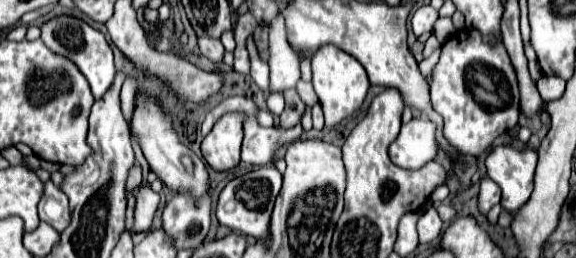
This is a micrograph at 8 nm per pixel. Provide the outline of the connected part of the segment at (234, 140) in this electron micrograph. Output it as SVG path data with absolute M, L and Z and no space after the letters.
M224 115L202 141L202 157L214 171L230 171L240 163L242 115Z

